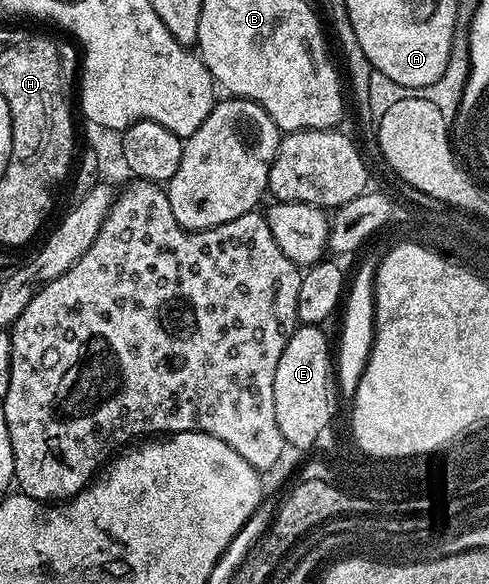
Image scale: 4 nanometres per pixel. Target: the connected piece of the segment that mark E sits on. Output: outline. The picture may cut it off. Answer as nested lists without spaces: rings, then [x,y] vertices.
[[[297,325],[290,336],[278,368],[274,372],[274,416],[278,416],[278,428],[285,443],[296,450],[315,447],[323,429],[332,423],[334,405],[330,402],[327,390],[330,375],[330,345],[320,326]]]

